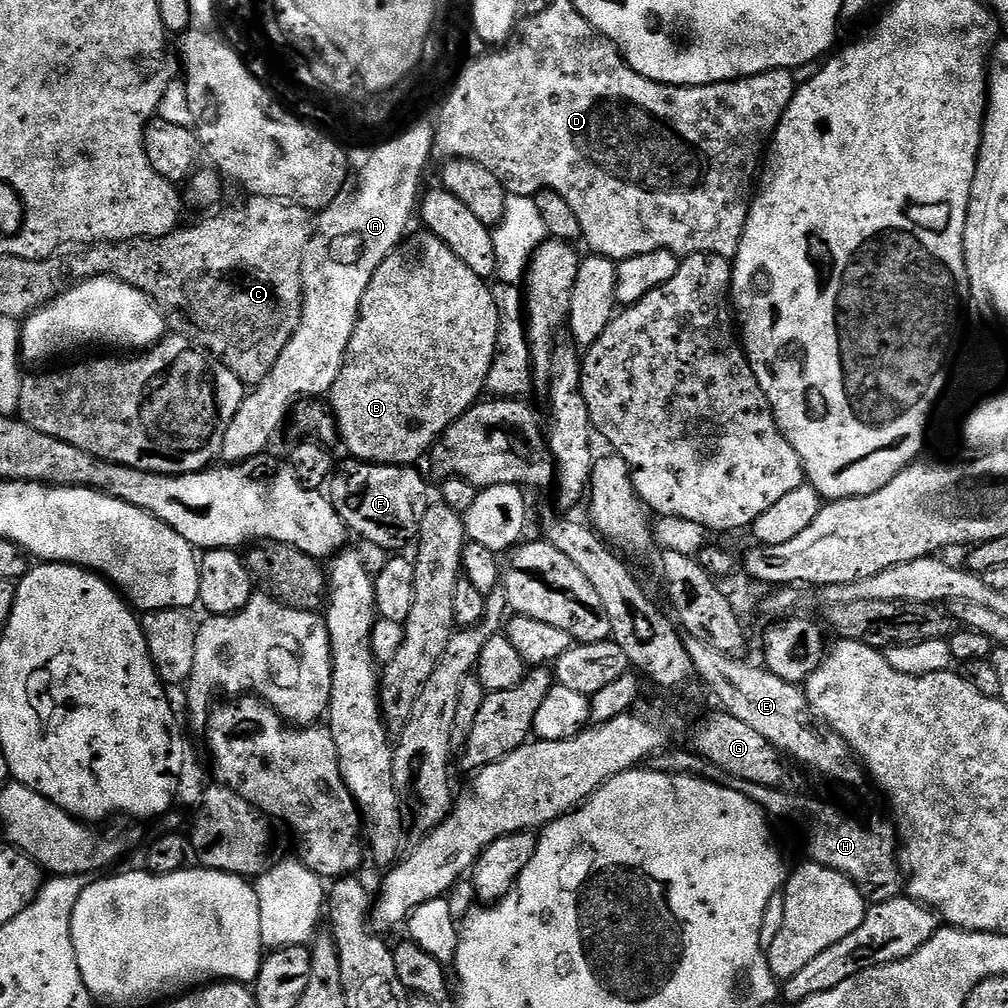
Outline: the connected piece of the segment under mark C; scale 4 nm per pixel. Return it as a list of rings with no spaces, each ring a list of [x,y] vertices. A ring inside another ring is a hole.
[[[265,196],[247,197],[245,204],[236,204],[233,208],[228,208],[225,212],[220,212],[217,216],[212,216],[209,220],[204,220],[201,224],[196,224],[193,228],[181,226],[170,234],[161,236],[139,236],[133,240],[118,240],[115,242],[105,242],[89,247],[84,256],[85,273],[88,274],[107,274],[115,276],[117,280],[125,280],[130,286],[142,290],[151,298],[153,304],[160,309],[164,316],[165,325],[175,335],[185,336],[187,340],[193,340],[200,347],[205,348],[211,356],[221,360],[228,369],[232,371],[240,383],[245,386],[257,386],[268,376],[268,372],[274,366],[290,342],[292,335],[299,328],[300,319],[303,316],[303,282],[300,271],[303,266],[303,254],[306,246],[310,242],[314,231],[314,216],[311,211],[297,204],[291,204],[288,200],[271,200]]]

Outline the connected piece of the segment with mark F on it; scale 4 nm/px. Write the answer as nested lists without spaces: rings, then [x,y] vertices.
[[[363,463],[356,467],[358,468],[354,469],[344,480],[333,486],[332,492],[330,491],[332,505],[347,525],[349,533],[355,537],[357,535],[374,547],[388,552],[386,554],[398,554],[405,551],[406,546],[411,547],[419,539],[422,519],[432,503],[425,478],[417,471],[417,467],[411,465]]]

